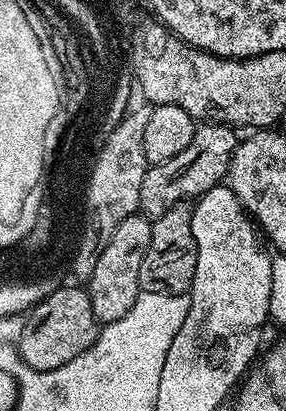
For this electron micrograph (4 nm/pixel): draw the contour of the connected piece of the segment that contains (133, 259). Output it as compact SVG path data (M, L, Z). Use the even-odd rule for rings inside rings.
M140 212L132 213L115 231L109 234L107 243L101 249L99 259L93 268L93 274L87 279L87 289L91 299L91 307L95 311L98 322L108 323L123 319L127 311L135 303L139 287L139 267L143 263L143 255L149 250L153 221Z

